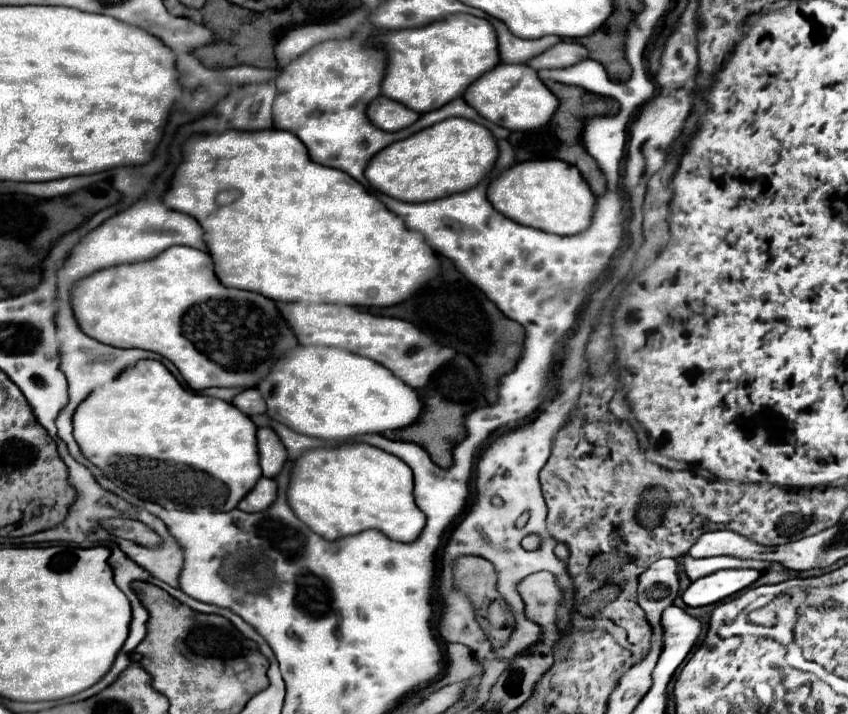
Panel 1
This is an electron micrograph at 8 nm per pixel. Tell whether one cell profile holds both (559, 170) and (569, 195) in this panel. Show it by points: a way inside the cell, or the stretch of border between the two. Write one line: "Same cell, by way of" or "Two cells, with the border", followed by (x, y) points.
Same cell, by way of (564, 183)

